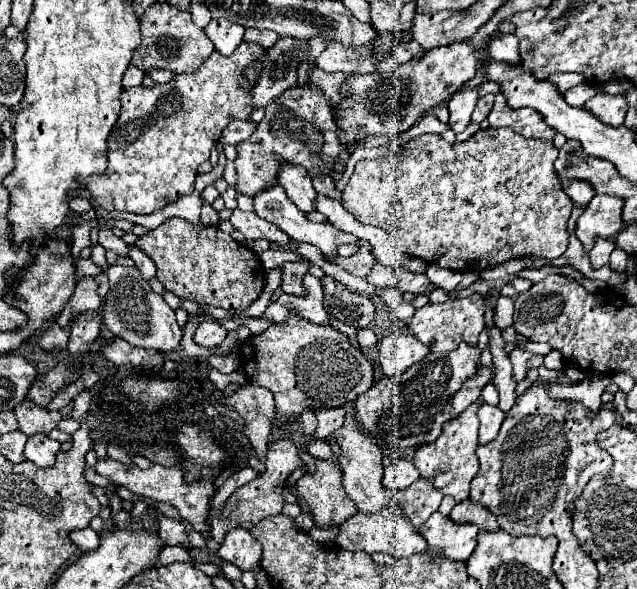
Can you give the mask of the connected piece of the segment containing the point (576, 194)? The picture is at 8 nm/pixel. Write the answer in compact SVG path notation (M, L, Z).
M565 180L563 182L563 188L567 192L567 196L577 204L577 206L583 206L583 204L589 204L589 200L595 196L595 190L589 182L585 180Z

